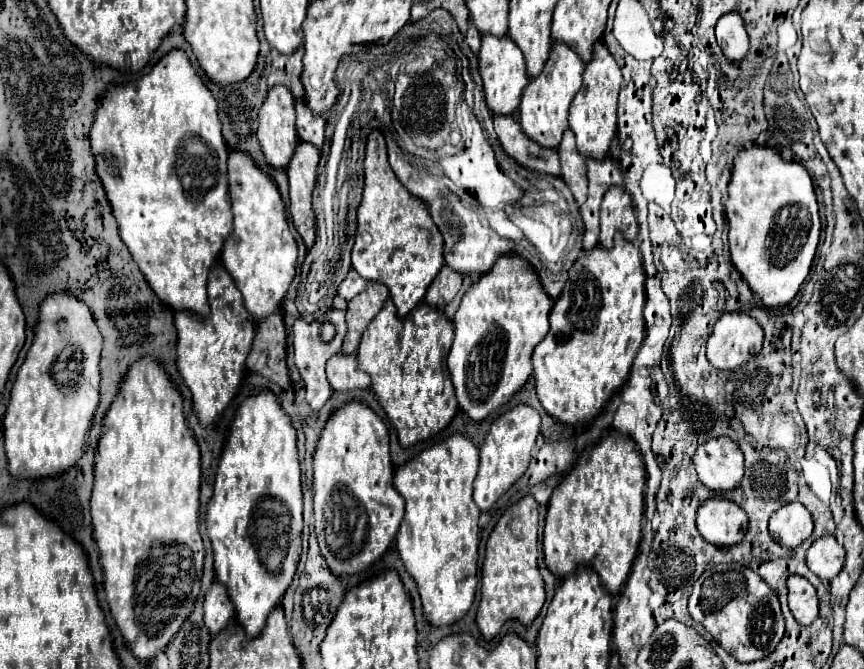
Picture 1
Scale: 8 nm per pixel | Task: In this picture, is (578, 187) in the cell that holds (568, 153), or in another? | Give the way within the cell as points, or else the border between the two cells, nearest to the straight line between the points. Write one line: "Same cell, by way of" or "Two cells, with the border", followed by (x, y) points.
Same cell, by way of (573, 171)

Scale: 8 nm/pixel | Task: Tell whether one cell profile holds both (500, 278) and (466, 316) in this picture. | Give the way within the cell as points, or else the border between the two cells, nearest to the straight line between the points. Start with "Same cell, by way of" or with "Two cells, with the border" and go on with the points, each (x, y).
Same cell, by way of (490, 283), (472, 304)

